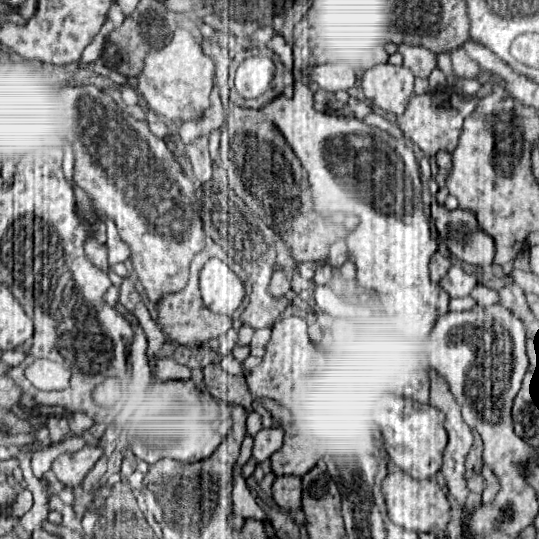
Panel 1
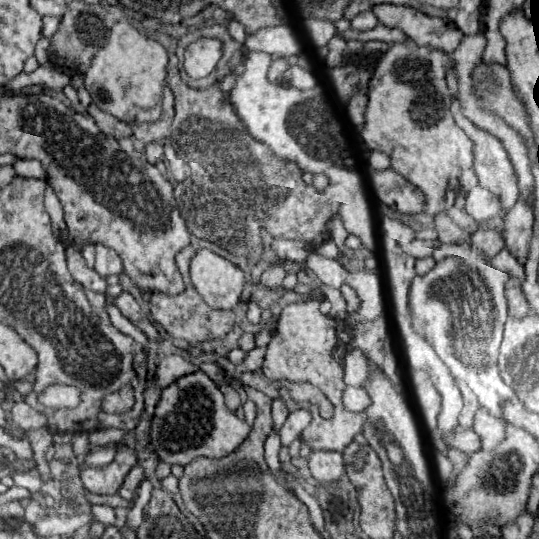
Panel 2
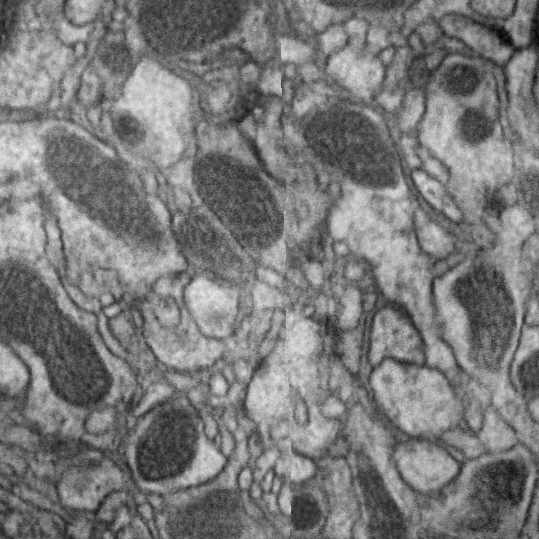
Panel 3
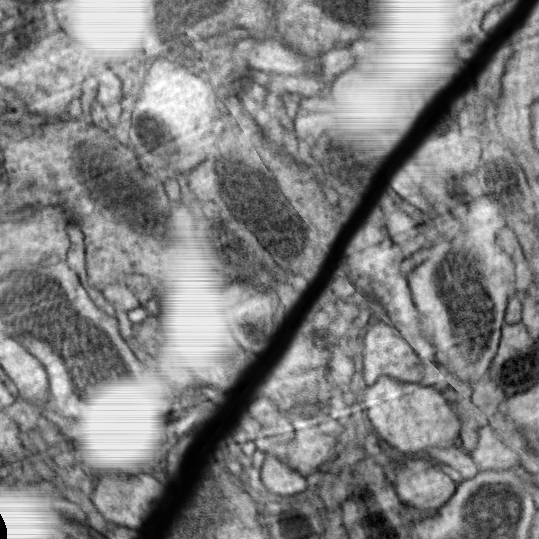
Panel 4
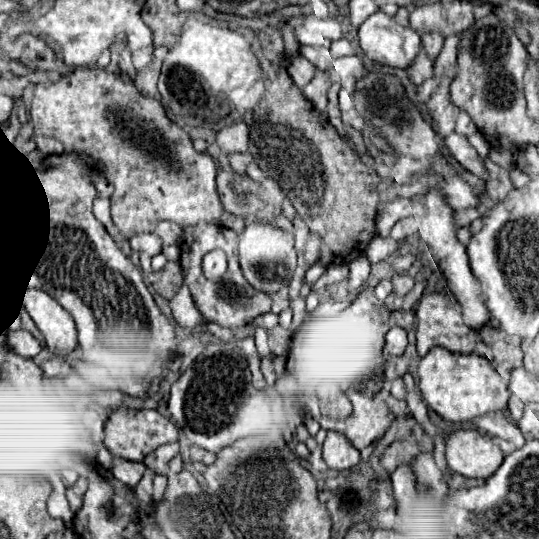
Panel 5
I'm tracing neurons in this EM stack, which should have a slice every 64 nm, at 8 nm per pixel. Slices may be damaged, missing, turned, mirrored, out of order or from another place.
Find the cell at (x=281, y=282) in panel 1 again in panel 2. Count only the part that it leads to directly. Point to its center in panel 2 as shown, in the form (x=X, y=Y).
(x=273, y=276)

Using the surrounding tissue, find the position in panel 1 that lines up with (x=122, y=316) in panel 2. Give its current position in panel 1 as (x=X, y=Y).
(x=124, y=306)

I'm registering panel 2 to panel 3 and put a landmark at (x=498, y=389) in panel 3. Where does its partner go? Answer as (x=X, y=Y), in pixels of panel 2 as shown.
(x=486, y=384)

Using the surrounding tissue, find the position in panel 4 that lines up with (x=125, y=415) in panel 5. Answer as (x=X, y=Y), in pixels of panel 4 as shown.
(x=117, y=478)

